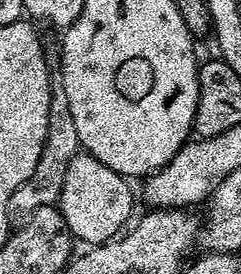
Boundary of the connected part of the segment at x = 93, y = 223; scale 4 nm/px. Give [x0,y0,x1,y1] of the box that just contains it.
[59,155,130,247]

